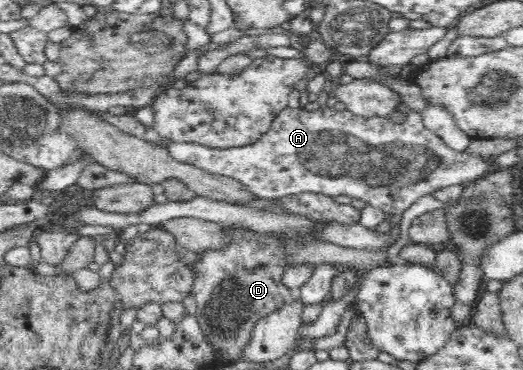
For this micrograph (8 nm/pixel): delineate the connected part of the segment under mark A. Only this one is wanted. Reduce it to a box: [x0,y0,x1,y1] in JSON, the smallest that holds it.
[169,105,490,216]

